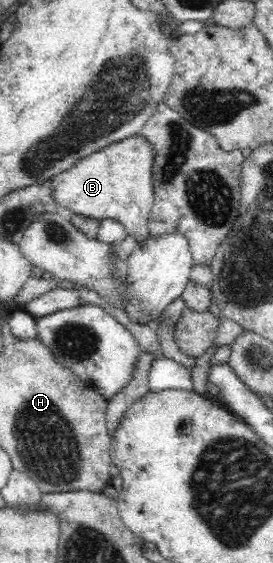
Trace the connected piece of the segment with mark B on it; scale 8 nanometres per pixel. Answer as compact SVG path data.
M139 134L132 135L77 161L70 169L51 178L47 185L51 188L55 204L66 214L122 222L130 237L137 241L137 247L143 247L150 236L148 217L154 201L153 157L154 150L150 145Z

